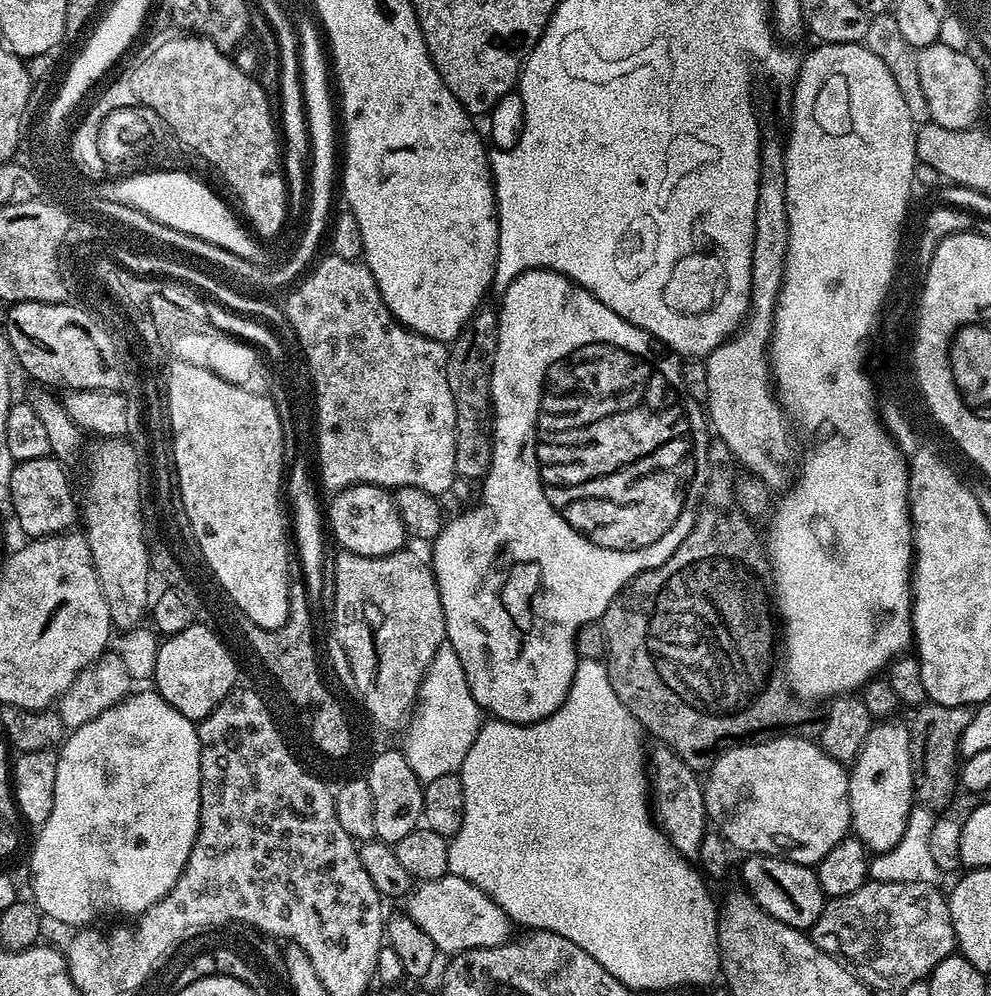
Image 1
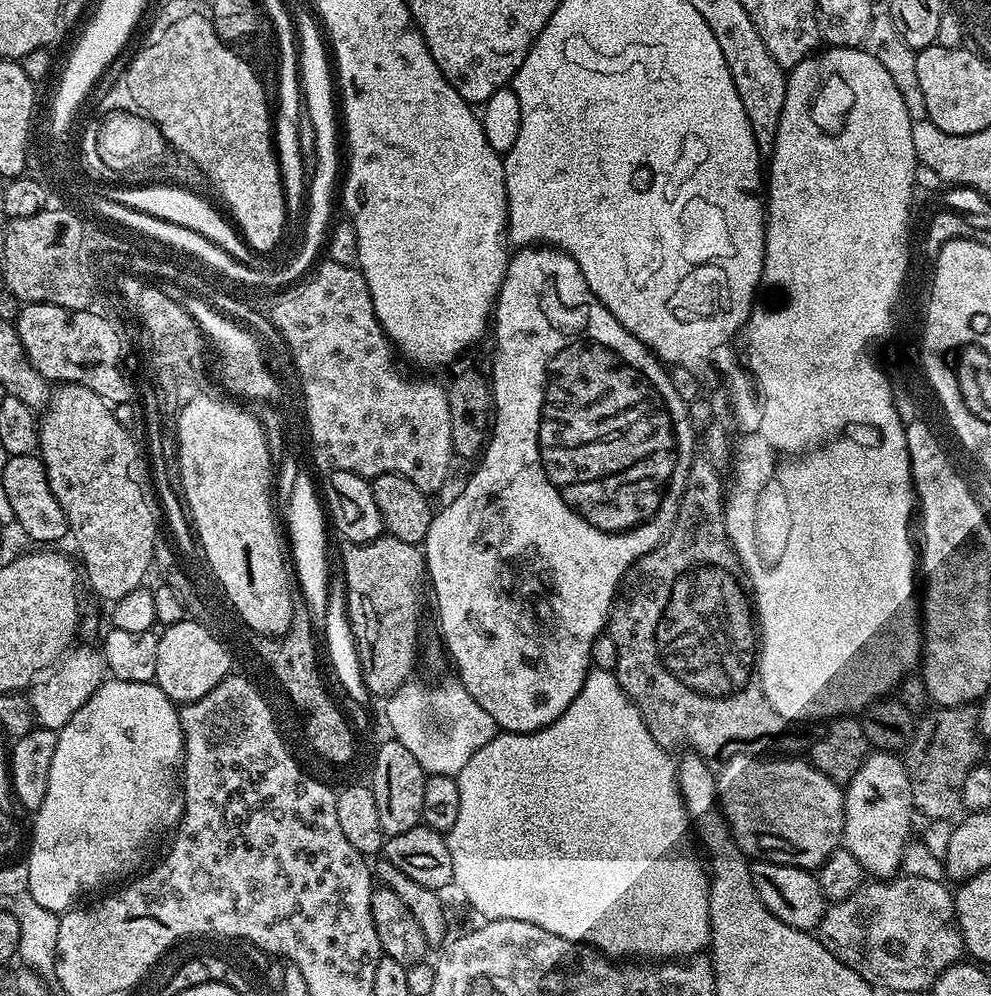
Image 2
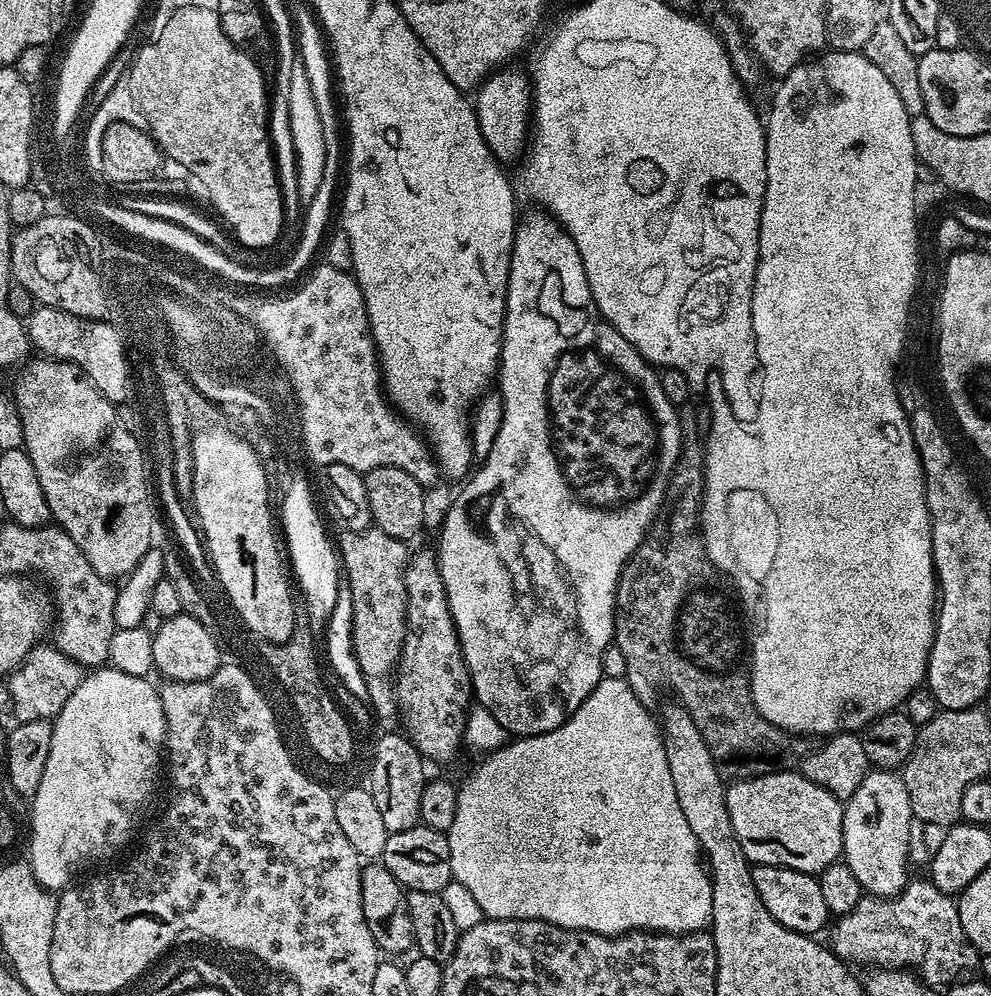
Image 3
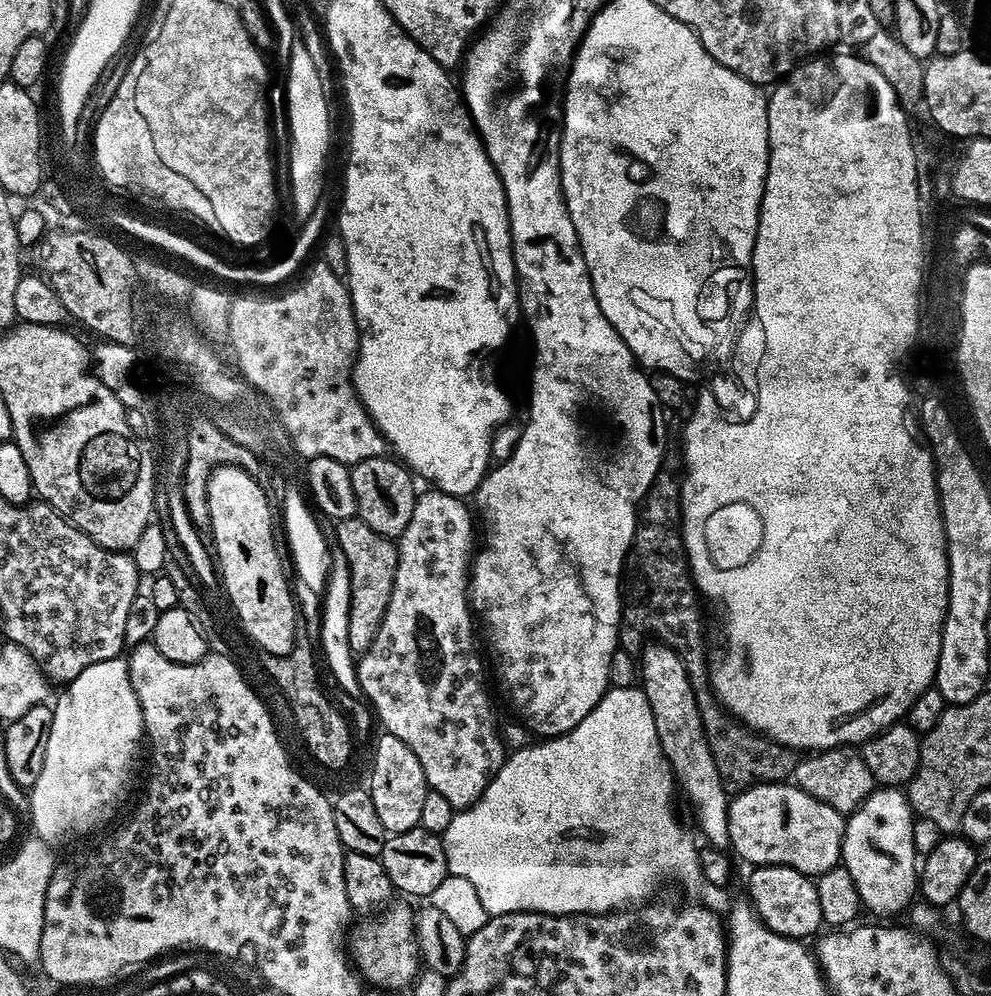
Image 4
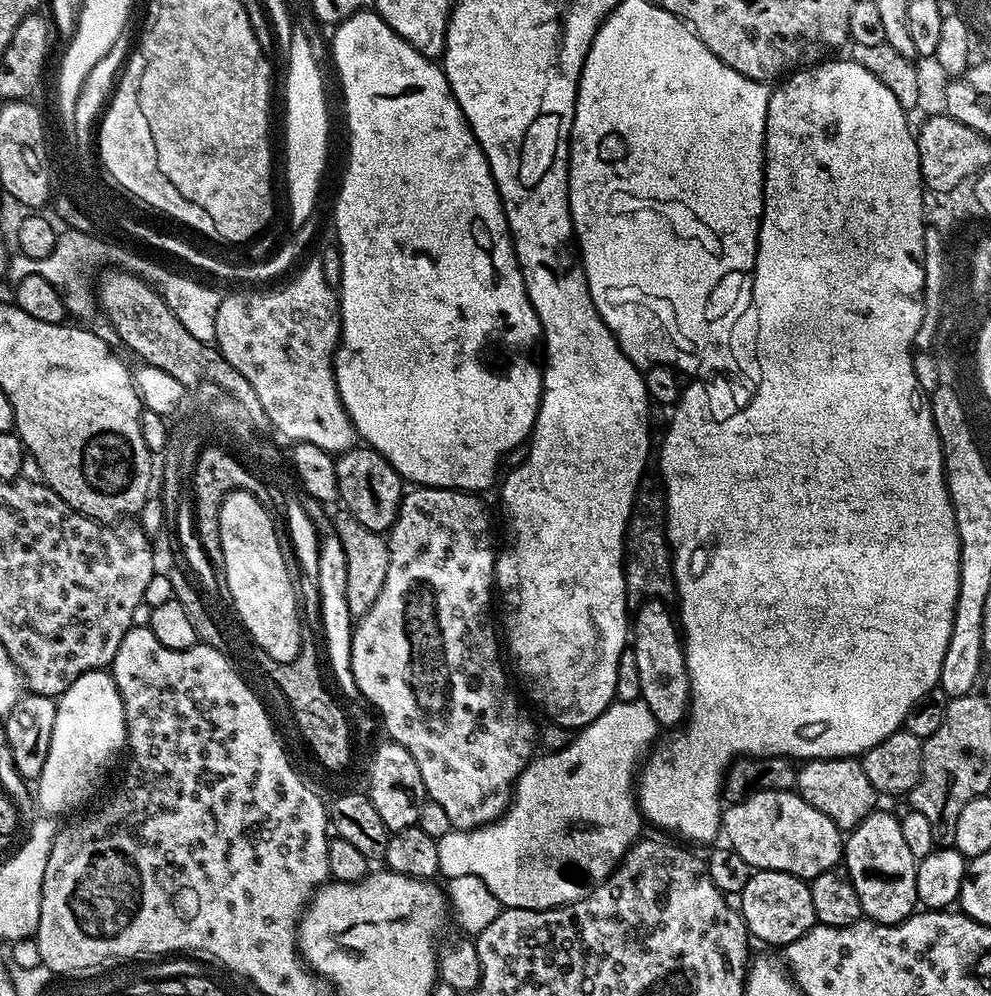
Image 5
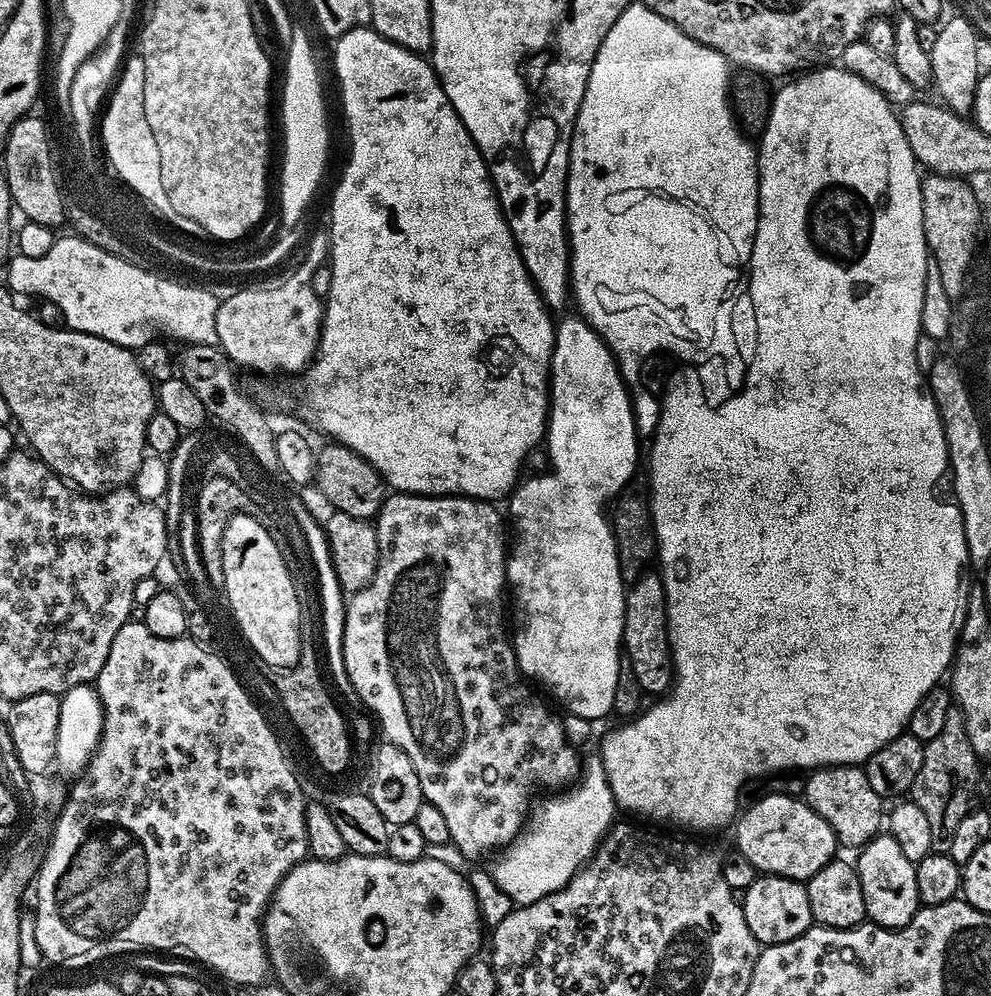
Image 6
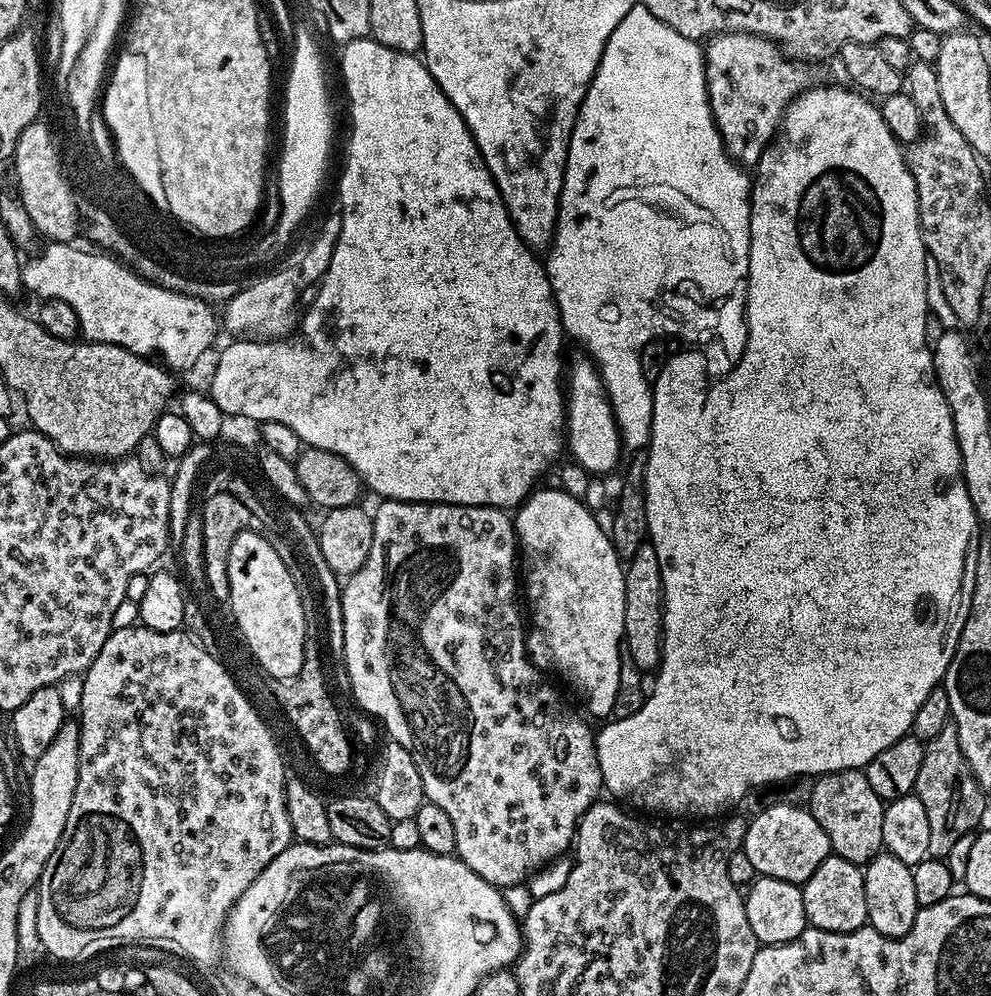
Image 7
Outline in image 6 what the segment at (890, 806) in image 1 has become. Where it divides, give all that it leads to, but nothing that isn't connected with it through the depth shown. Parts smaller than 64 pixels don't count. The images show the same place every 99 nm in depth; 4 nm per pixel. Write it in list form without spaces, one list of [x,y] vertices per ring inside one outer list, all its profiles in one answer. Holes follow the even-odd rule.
[[[877,834],[859,849],[857,860],[854,860],[854,867],[858,874],[858,882],[862,886],[862,898],[866,902],[868,911],[867,919],[874,924],[880,924],[883,928],[904,928],[914,918],[917,908],[921,907],[918,898],[918,878],[916,877],[916,865],[906,854],[902,854],[902,849],[898,847],[898,842],[887,834]]]

